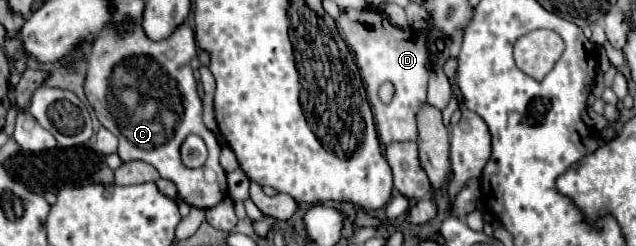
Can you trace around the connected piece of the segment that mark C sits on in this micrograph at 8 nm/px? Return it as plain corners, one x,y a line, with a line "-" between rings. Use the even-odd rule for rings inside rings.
184,23
168,41
150,41
136,25
126,37
104,27
88,55
88,73
84,91
96,111
98,121
118,135
118,155
124,163
144,161
156,167
160,177
176,183
180,197
200,209
218,205
226,193
226,173
218,163
220,145
214,133
202,121
202,101
196,91
196,79
190,59
196,55
194,31
-
136,95
136,105
134,105
-
186,135
200,135
208,147
206,165
186,169
180,163
180,143

